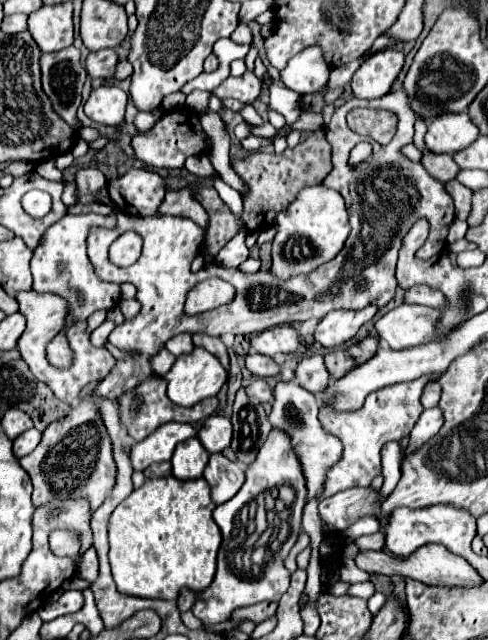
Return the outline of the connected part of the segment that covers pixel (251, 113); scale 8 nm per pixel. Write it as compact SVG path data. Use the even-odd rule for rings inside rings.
M246 105L239 114L243 118L244 121L254 124L254 125L262 125L265 122L260 117L260 115L255 111L254 107L251 105Z

